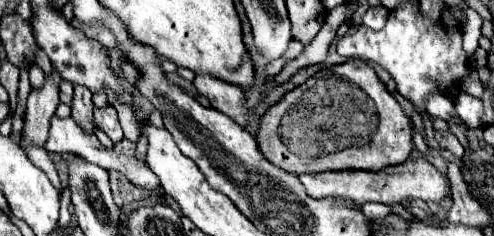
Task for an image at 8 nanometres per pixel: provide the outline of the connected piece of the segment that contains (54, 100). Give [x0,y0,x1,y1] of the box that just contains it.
[23,68,63,146]

